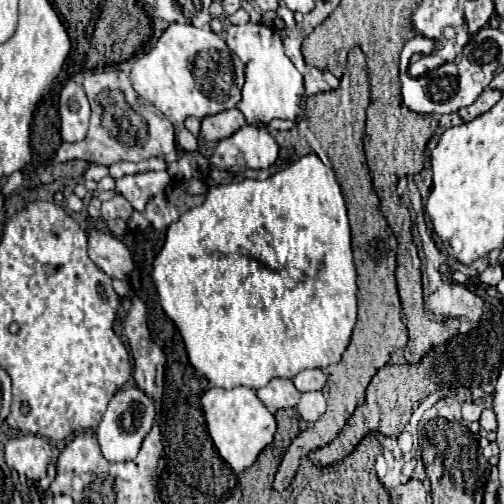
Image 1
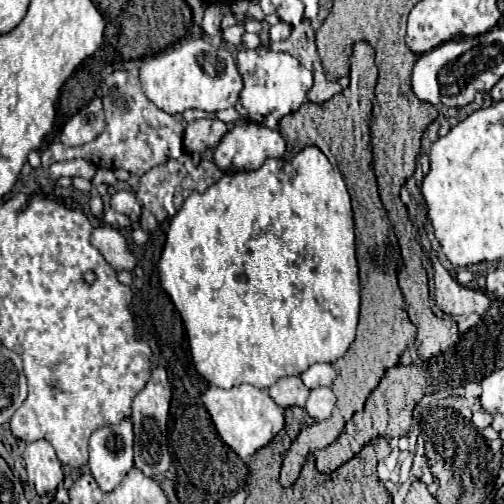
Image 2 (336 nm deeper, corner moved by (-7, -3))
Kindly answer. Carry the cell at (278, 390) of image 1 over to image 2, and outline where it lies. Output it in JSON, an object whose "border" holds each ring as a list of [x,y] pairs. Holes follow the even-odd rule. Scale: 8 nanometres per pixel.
{"border":[[[288,376],[288,378],[280,378],[268,390],[268,394],[270,394],[270,398],[280,408],[288,408],[288,406],[300,406],[300,408],[304,408],[306,398],[308,398],[308,388],[302,384],[302,380],[298,376]]]}

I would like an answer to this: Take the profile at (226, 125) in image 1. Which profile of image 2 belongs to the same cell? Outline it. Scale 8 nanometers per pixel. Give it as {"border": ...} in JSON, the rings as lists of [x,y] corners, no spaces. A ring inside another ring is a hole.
{"border":[[[214,118],[194,120],[186,126],[183,136],[183,149],[186,152],[204,152],[216,148],[222,136],[228,132],[228,126]]]}

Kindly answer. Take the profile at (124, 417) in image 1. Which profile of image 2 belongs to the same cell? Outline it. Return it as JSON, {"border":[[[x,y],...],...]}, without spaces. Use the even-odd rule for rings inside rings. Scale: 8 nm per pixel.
{"border":[[[124,418],[118,424],[102,426],[92,432],[88,466],[104,492],[114,490],[134,466],[132,446],[134,432],[130,418]]]}

